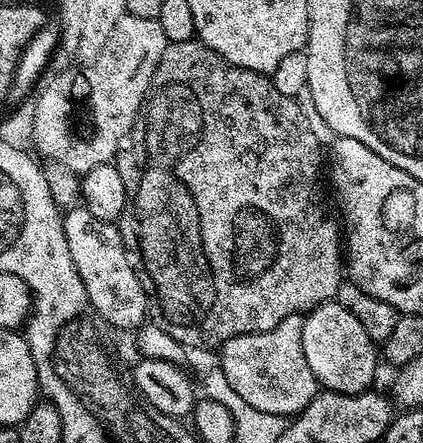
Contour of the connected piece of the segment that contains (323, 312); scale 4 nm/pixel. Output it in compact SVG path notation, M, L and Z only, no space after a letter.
M335 302L319 304L304 316L302 326L302 354L314 370L317 385L330 392L345 392L351 396L358 392L367 392L373 387L372 379L376 376L377 345L362 330L358 318L350 314Z

